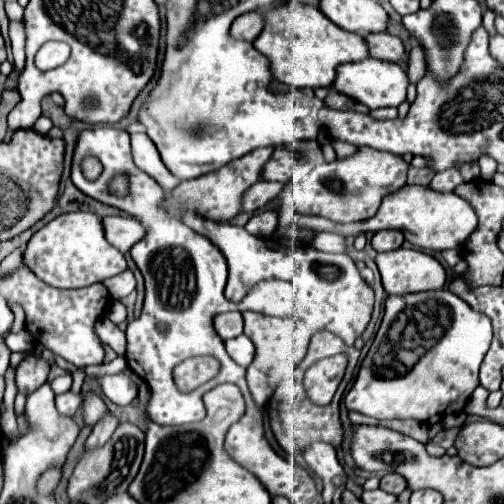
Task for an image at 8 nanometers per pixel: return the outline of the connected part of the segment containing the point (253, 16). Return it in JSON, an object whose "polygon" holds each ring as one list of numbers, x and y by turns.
{"polygon":[[247,12,231,24,231,36,253,42,259,36,259,32,263,30,263,26,265,26,263,12]]}

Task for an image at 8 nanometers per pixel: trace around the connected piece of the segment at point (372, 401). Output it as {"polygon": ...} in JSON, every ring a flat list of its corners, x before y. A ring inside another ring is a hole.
{"polygon":[[441,288,441,290,433,290,433,292,415,292,415,294,407,294,407,296,387,296,387,302,385,302,385,318,375,334,375,340,373,340,373,346,369,348,365,360,361,362,361,368,359,368,359,374,351,386,351,390,345,394,345,406,349,410,355,410,355,412,361,412,365,416,371,416,371,418,377,418,377,420,395,420,395,418,413,418,413,420,419,420,419,422,427,422,427,424,435,424,435,422,441,422,441,418,445,416,445,410,449,408,449,414,451,412,461,412,471,396,471,392,479,386,479,366,489,350,489,344,491,344,491,322,485,314,477,314,469,308,467,302,463,302,459,296,455,296,453,292,449,292,447,288]]}

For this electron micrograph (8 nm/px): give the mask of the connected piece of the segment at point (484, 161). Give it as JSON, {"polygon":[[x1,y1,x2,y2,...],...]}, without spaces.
{"polygon":[[483,154,483,156,479,158,478,164,480,167,480,177,483,178,483,180,491,180,491,176,493,176,495,170,497,170,497,162,495,162,493,158,489,158,487,154]]}

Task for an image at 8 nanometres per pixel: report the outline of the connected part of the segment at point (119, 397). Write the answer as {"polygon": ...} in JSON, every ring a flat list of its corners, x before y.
{"polygon":[[125,372,111,374,111,376,107,374,107,376,101,376,97,380,99,380,99,386,101,386,103,394,111,402,115,402,119,406,127,406,127,404,131,404,137,398,137,386,131,380,131,376,125,374]]}

